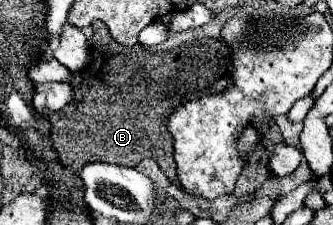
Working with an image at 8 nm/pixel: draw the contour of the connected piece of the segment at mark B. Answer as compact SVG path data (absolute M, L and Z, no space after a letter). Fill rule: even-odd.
M94 23L94 37L90 41L90 59L92 57L107 57L106 61L90 61L80 71L80 85L74 89L74 97L70 103L60 111L48 111L48 123L50 123L50 143L52 151L56 155L56 165L68 167L72 173L80 173L86 163L92 161L104 161L124 167L136 167L144 157L154 159L160 169L166 173L166 177L182 189L178 177L176 177L176 163L174 163L174 149L172 149L172 137L166 129L166 115L174 111L176 107L200 99L204 93L216 93L222 91L226 81L226 57L210 55L208 45L184 45L176 51L153 55L154 51L144 49L140 43L134 47L124 47L108 35L108 27L104 23Z

